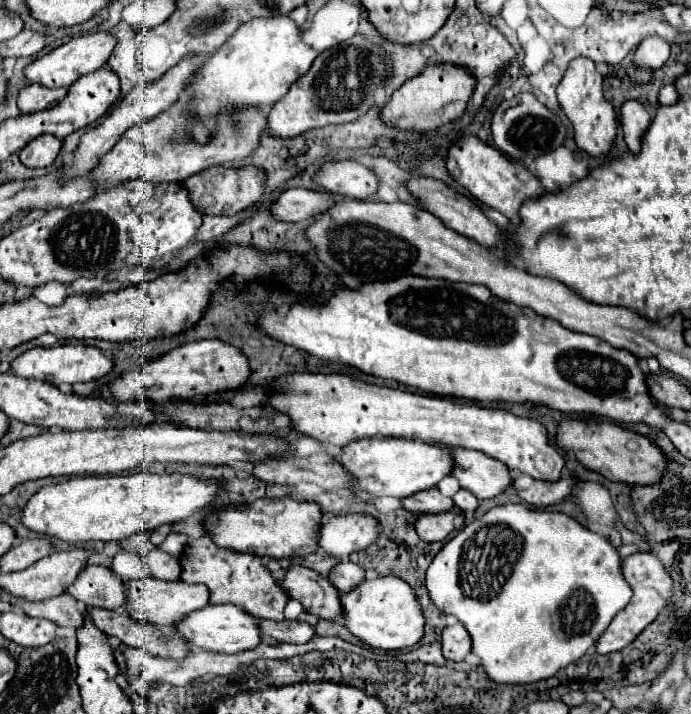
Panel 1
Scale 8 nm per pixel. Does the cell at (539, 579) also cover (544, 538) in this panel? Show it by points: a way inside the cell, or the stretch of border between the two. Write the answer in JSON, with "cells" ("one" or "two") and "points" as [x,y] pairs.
{"cells":"one","points":[[562,548]]}

